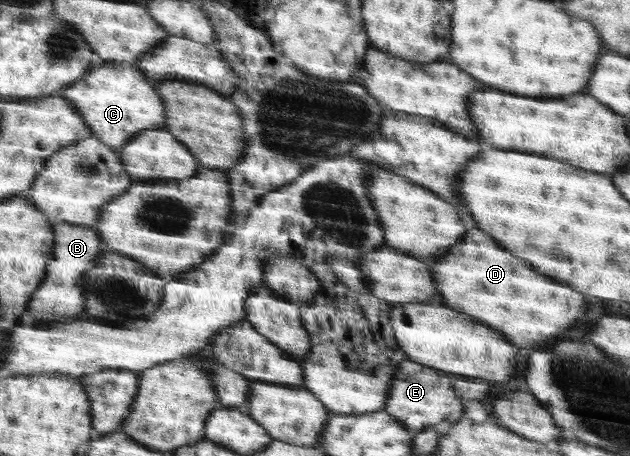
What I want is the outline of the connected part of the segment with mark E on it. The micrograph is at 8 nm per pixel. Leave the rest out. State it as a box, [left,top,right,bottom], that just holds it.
[382,360,489,434]

